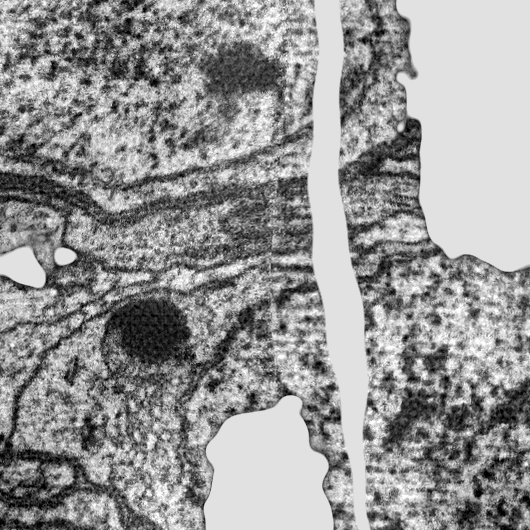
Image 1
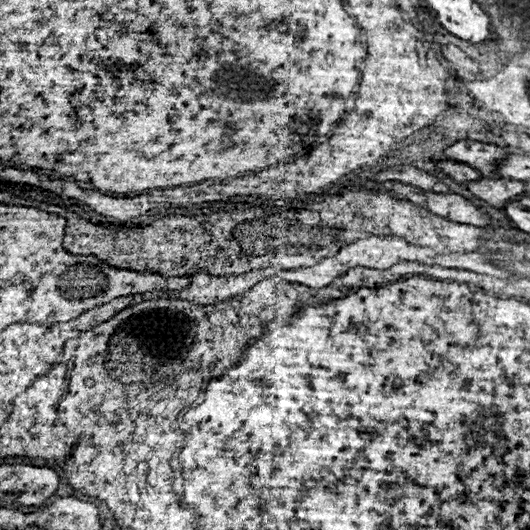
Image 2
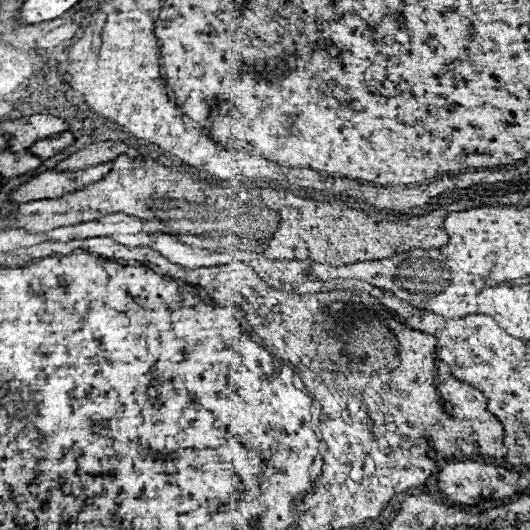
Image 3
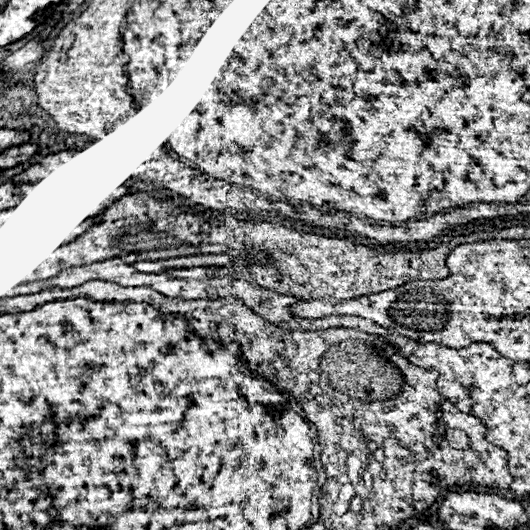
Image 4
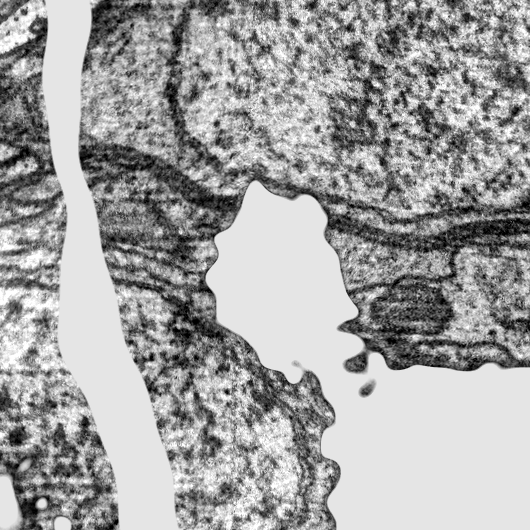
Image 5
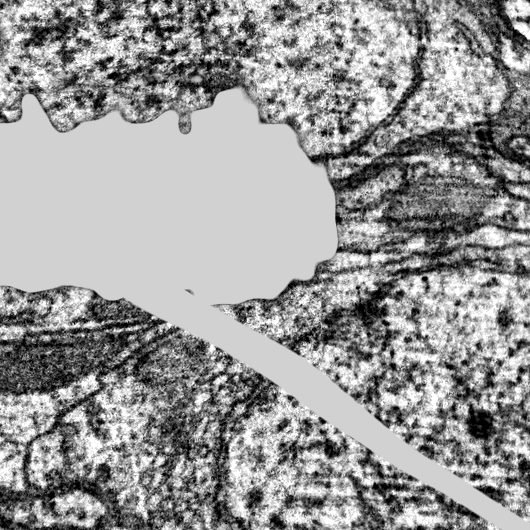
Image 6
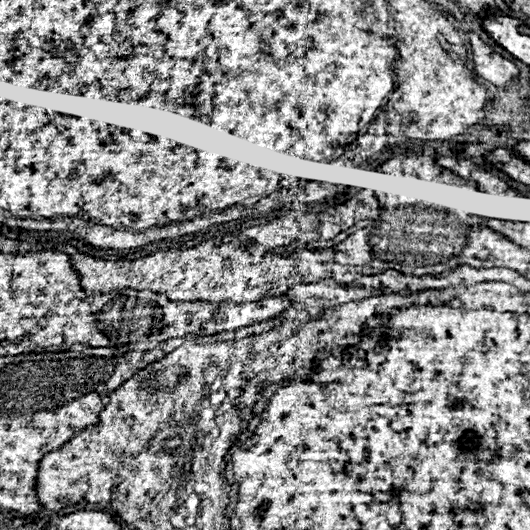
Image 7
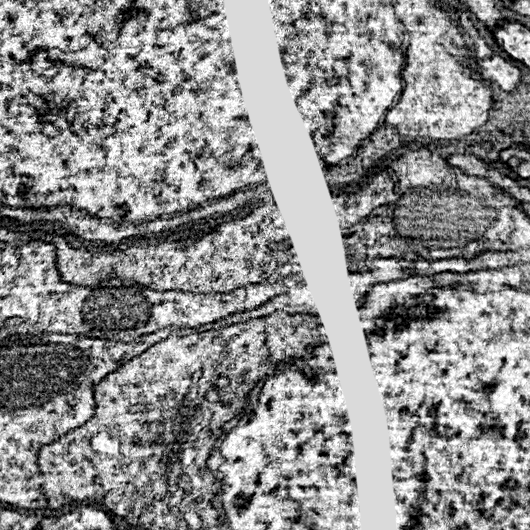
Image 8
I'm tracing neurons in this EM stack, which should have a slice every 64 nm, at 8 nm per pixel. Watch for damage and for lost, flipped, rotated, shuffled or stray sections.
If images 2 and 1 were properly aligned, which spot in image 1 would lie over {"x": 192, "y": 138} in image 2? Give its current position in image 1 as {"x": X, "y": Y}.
{"x": 184, "y": 128}

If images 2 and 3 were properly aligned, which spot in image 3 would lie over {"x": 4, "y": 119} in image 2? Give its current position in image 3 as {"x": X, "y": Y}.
{"x": 514, "y": 117}

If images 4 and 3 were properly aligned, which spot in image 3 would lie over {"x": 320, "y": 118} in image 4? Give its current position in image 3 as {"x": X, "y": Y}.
{"x": 328, "y": 87}

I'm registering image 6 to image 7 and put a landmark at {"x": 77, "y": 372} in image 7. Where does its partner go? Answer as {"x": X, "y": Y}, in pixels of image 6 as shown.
{"x": 74, "y": 356}

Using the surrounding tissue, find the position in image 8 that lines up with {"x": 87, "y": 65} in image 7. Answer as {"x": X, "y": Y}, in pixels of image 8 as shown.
{"x": 66, "y": 76}

